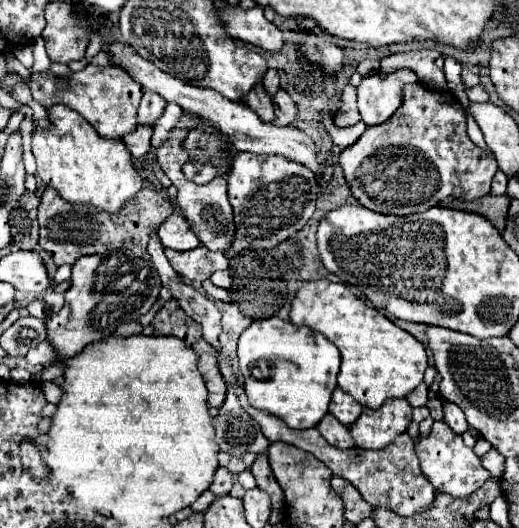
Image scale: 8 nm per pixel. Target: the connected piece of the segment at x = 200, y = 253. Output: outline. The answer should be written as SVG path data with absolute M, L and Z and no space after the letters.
M199 246L189 252L175 252L165 248L167 260L175 268L175 272L189 280L207 280L215 270L227 270L229 260L223 258L223 252L211 252L205 246Z

